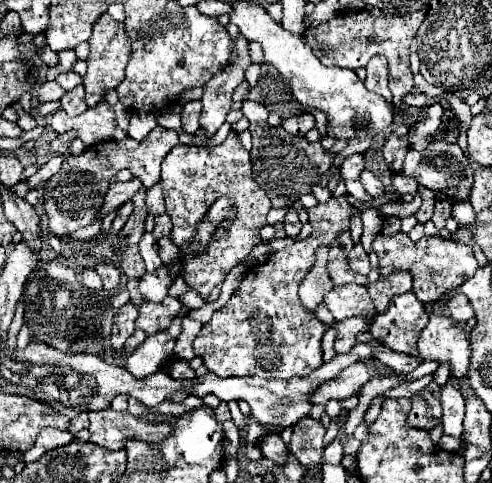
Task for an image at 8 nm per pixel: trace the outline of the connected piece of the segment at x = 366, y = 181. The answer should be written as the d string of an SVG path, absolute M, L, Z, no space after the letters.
M363 170L363 174L361 174L361 182L363 182L365 190L367 190L373 198L379 198L379 196L383 194L383 184L381 184L381 180L379 180L373 172Z

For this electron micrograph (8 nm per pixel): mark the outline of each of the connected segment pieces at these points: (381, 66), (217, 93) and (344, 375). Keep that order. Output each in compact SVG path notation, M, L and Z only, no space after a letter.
M373 56L365 68L367 68L365 88L391 102L391 92L387 88L387 74L389 74L389 70L387 70L385 56Z
M239 34L235 40L237 56L233 62L227 68L223 68L217 76L213 76L209 84L203 86L205 94L201 98L203 110L201 110L199 124L205 130L207 138L211 138L219 130L219 126L225 122L225 116L231 110L231 94L243 82L245 70L251 64L247 46L249 42Z
M357 362L345 370L341 370L341 374L337 374L333 380L323 382L311 396L309 402L311 404L321 404L325 406L327 400L335 398L335 400L343 400L347 396L357 394L365 382L369 382L371 378L379 378L381 374L375 370L375 366L365 366L363 362Z

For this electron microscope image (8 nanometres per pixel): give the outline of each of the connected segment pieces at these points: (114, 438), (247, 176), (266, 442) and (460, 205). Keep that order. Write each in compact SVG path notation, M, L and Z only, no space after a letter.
M111 408L91 412L89 414L91 426L91 442L105 446L109 450L123 450L125 440L145 440L145 442L161 442L173 430L169 424L147 424L133 418L129 412L115 412Z
M231 132L227 140L219 146L185 146L179 144L169 152L161 172L163 196L167 202L167 214L173 220L171 240L179 248L189 248L193 232L197 224L203 220L207 206L213 204L221 196L229 196L237 202L237 220L229 224L229 228L221 228L217 236L213 236L213 244L205 250L203 256L187 258L183 280L189 288L197 290L205 302L215 302L221 292L221 284L233 266L241 264L253 246L257 246L259 230L267 224L267 212L271 210L269 196L261 190L261 186L253 178L249 152L241 146L239 136Z
M269 430L263 438L261 438L261 444L259 444L261 452L265 458L273 460L273 462L285 462L285 456L287 456L287 446L283 444L281 436L275 432L275 430Z
M449 198L453 202L453 218L457 220L457 224L473 224L475 220L475 212L473 206L469 202L455 202L453 198Z

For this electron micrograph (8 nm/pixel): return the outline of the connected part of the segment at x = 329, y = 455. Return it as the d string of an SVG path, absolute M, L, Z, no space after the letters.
M333 440L333 442L325 448L325 462L327 462L327 464L340 465L343 456L343 446L341 446L339 440Z

